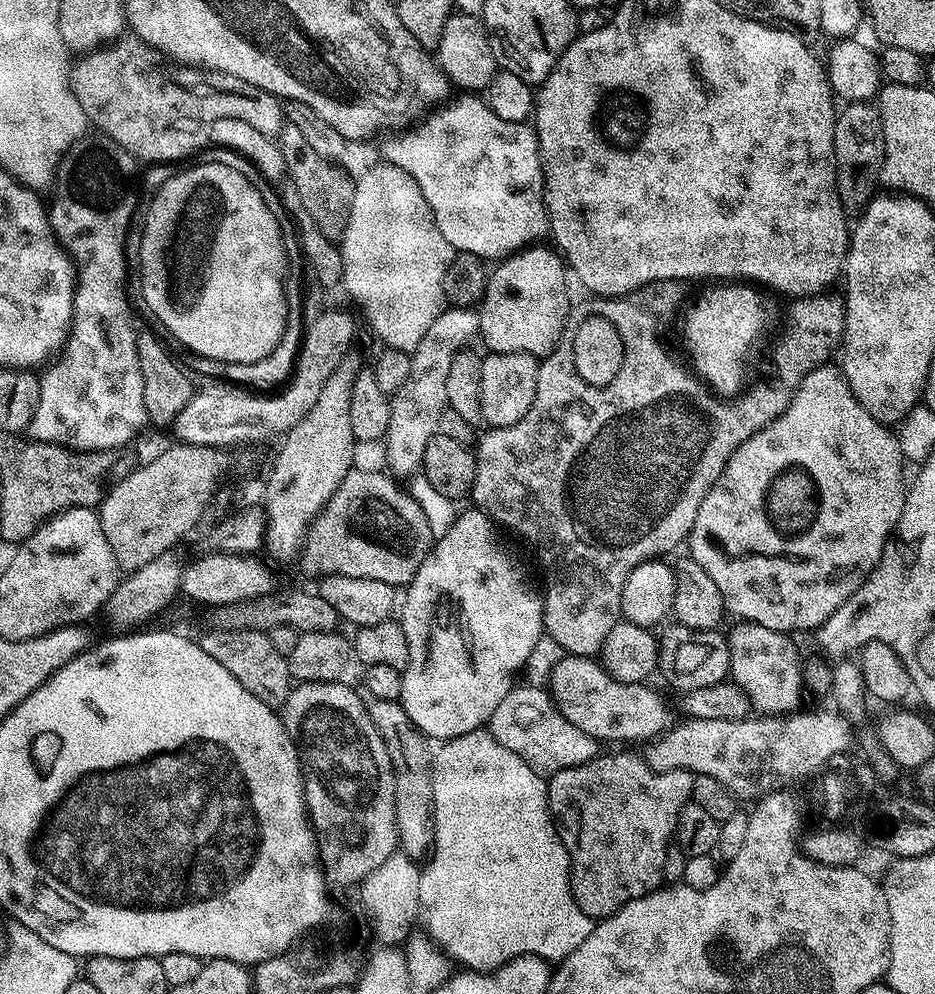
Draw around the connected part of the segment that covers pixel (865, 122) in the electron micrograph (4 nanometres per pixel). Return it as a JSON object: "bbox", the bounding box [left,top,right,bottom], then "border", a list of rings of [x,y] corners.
{"bbox":[834,102,884,214],"border":[[[848,102],[843,107],[839,109],[834,126],[836,189],[845,213],[860,214],[877,195],[880,184],[880,167],[884,161],[882,118],[879,107],[868,102]]]}

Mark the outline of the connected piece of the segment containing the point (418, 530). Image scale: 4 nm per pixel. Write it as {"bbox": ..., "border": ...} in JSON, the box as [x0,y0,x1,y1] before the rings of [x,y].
{"bbox":[298,470,434,586],"border":[[[353,470],[346,474],[346,478],[342,478],[342,482],[338,486],[338,490],[334,490],[331,498],[324,503],[324,509],[316,515],[312,523],[308,525],[308,534],[304,537],[304,547],[300,549],[298,557],[298,565],[308,576],[316,576],[315,578],[323,578],[326,576],[349,576],[350,578],[374,578],[381,580],[393,586],[407,586],[414,578],[414,574],[424,564],[425,558],[432,550],[434,543],[434,535],[432,536],[432,524],[428,521],[428,516],[424,513],[424,508],[412,496],[407,496],[394,481],[391,475],[383,476],[380,472],[359,472]]]}

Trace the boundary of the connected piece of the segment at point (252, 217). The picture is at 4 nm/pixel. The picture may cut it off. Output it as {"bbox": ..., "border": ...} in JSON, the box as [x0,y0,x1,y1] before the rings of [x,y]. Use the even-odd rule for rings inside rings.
{"bbox":[140,163,288,366],"border":[[[193,163],[193,168],[177,171],[170,182],[163,184],[157,192],[151,193],[148,213],[144,216],[144,233],[140,236],[140,292],[144,295],[144,304],[156,315],[156,320],[177,340],[185,344],[192,352],[205,356],[208,360],[221,360],[224,364],[243,366],[266,358],[278,346],[288,324],[288,307],[284,293],[284,236],[280,233],[280,224],[272,213],[270,205],[257,185],[252,184],[238,170],[230,170],[228,164]]]}

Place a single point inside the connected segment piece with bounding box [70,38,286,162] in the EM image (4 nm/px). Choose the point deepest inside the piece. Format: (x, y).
(116, 86)

